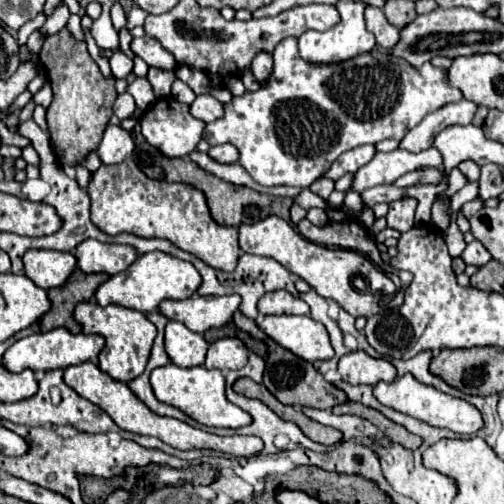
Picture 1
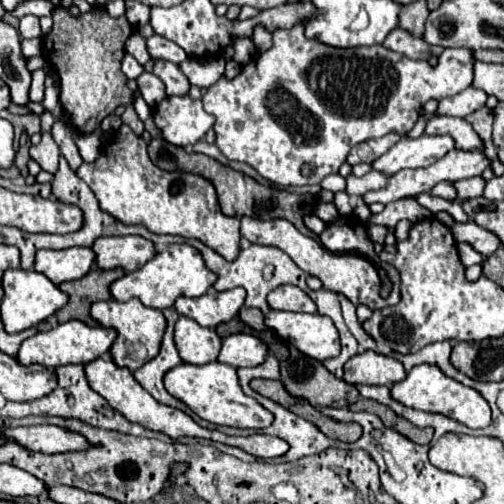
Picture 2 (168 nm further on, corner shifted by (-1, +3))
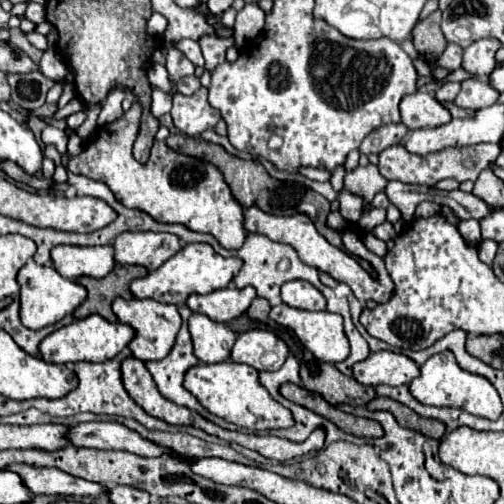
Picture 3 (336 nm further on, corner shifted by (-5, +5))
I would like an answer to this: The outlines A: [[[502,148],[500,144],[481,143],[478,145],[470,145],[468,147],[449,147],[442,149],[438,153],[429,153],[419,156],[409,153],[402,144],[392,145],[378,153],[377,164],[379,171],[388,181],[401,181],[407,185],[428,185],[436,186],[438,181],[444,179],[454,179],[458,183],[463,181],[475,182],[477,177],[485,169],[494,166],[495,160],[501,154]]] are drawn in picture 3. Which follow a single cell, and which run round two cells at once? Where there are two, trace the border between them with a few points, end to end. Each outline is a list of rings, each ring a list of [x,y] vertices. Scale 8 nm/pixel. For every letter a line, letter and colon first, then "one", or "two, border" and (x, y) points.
A: one

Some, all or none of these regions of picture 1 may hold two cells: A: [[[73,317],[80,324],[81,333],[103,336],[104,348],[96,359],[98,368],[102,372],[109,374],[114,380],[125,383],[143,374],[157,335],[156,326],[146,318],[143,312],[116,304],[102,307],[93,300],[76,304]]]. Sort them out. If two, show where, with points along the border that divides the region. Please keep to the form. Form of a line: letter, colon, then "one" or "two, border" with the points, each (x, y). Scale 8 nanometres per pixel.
A: one

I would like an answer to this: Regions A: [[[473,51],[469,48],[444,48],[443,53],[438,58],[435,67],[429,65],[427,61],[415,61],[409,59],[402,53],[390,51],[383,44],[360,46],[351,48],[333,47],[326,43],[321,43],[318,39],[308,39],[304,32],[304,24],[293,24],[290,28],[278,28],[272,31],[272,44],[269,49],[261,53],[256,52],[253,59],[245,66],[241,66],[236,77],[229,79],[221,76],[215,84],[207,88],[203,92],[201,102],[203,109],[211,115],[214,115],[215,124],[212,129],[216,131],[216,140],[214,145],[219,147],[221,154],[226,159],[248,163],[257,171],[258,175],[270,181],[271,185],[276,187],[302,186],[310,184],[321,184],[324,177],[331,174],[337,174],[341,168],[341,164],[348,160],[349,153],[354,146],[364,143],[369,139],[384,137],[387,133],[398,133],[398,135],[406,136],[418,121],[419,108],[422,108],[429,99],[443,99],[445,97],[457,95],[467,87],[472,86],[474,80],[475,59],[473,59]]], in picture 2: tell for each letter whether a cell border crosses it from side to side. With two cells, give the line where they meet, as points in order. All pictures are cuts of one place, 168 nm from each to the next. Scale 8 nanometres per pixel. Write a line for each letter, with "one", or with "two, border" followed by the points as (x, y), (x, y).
A: one

